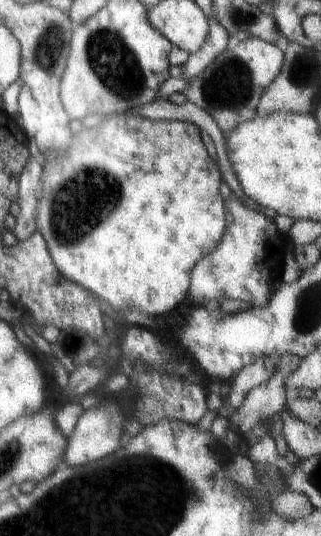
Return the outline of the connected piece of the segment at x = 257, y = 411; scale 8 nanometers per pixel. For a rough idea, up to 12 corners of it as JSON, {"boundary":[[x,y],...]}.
{"boundary":[[298,356],[277,359],[276,376],[248,391],[229,423],[246,435],[286,407],[284,380]]}

